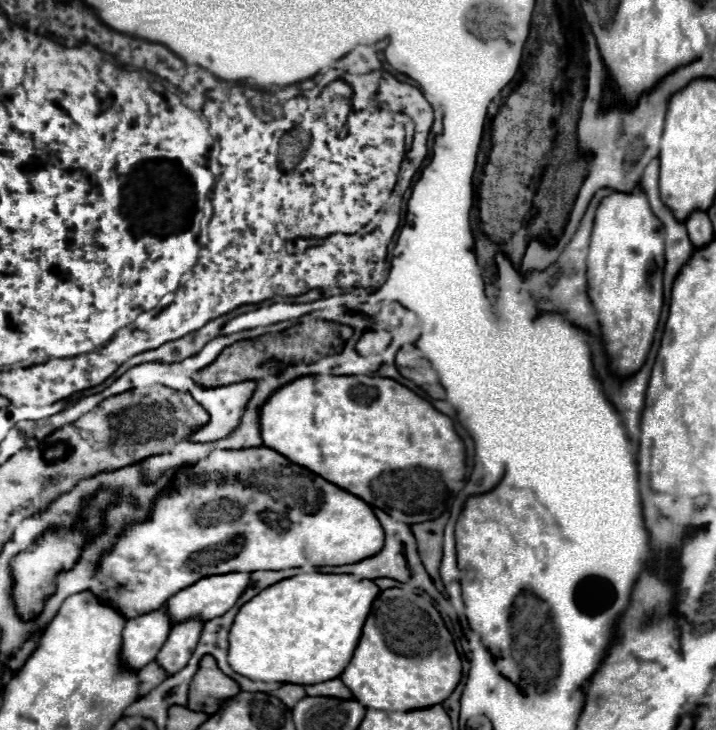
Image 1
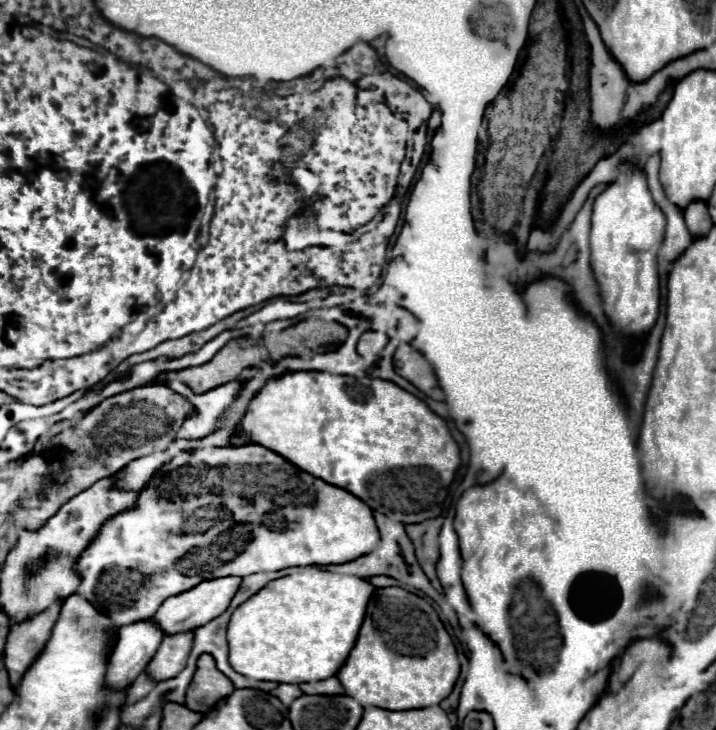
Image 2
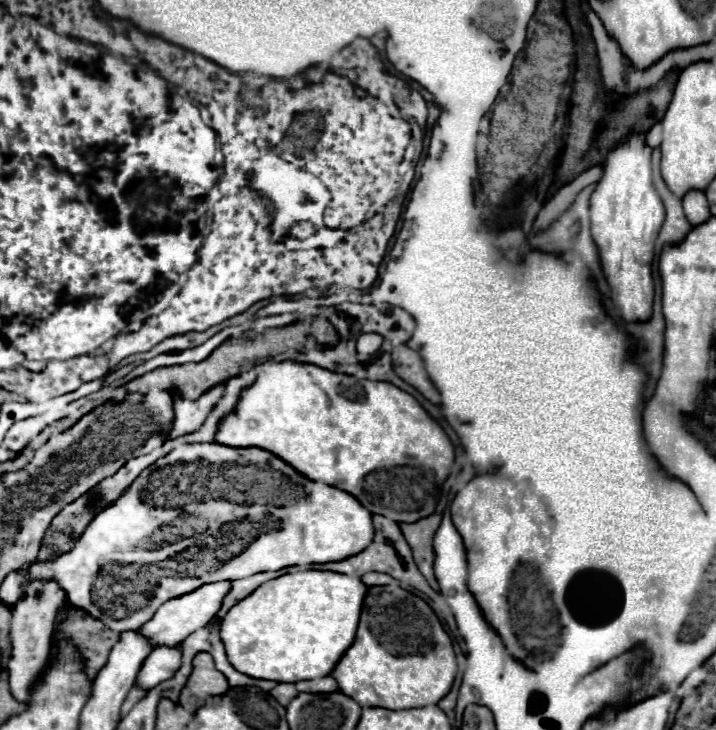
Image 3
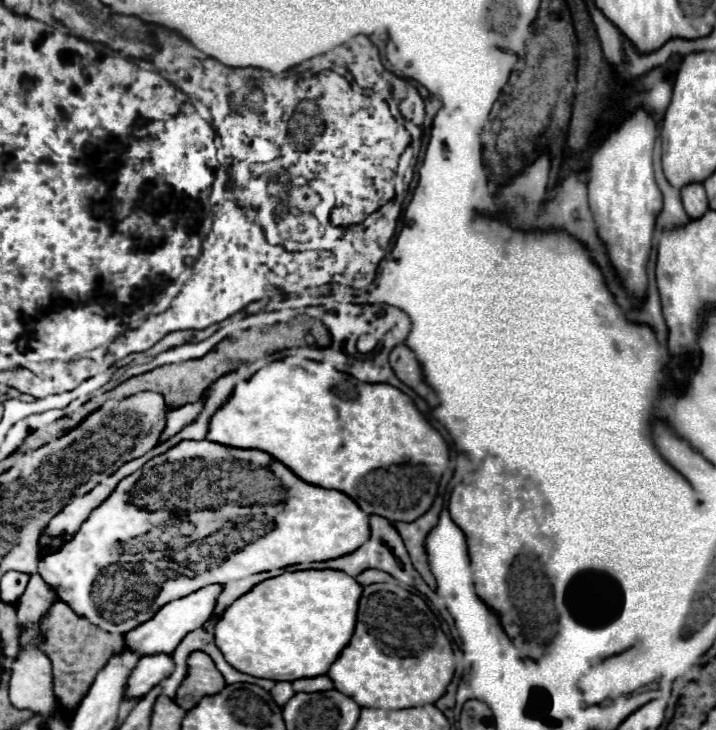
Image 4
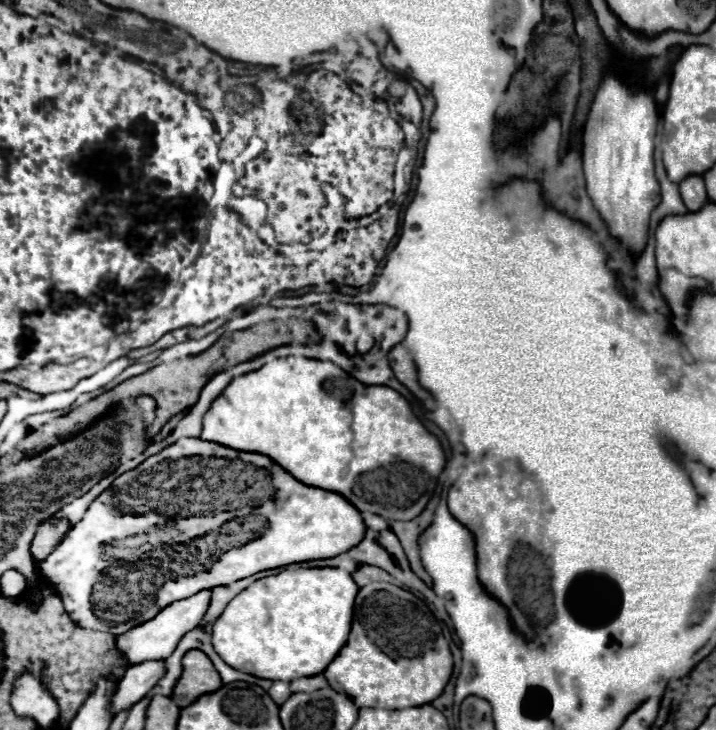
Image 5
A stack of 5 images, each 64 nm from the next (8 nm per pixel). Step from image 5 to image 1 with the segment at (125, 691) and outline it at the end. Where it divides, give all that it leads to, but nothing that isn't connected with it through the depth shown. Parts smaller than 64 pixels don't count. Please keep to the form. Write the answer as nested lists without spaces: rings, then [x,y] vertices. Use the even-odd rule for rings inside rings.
[[[186,620],[168,634],[166,642],[156,654],[156,662],[166,670],[168,676],[176,674],[178,670],[182,670],[182,666],[186,666],[194,646],[198,644],[198,634],[202,632],[202,626],[204,622],[200,620]]]

